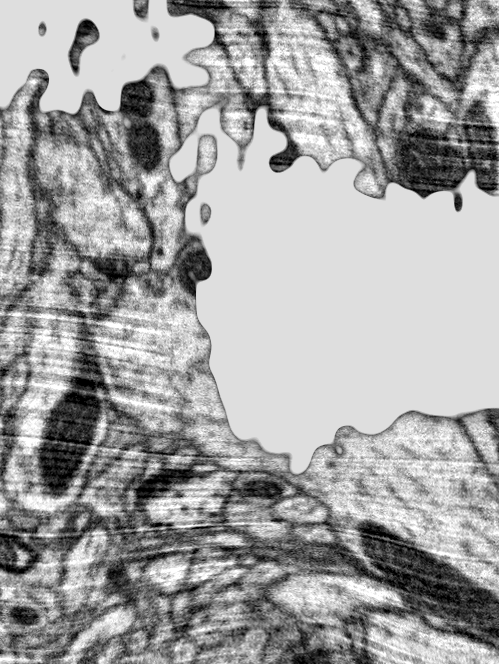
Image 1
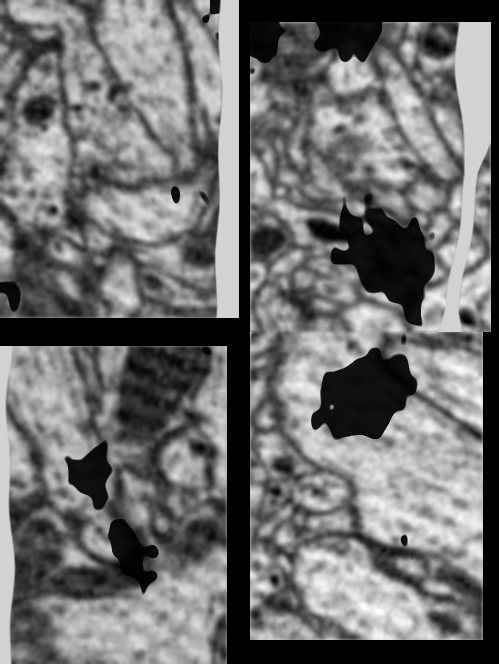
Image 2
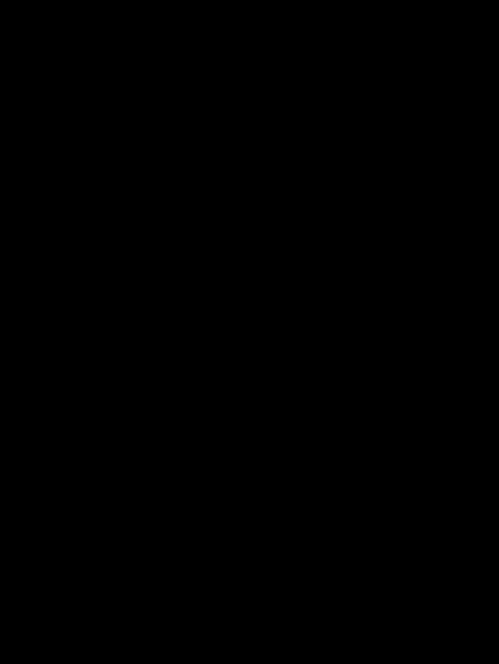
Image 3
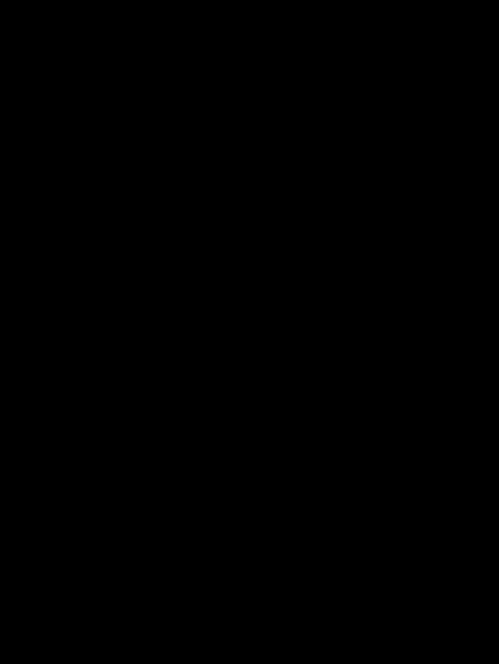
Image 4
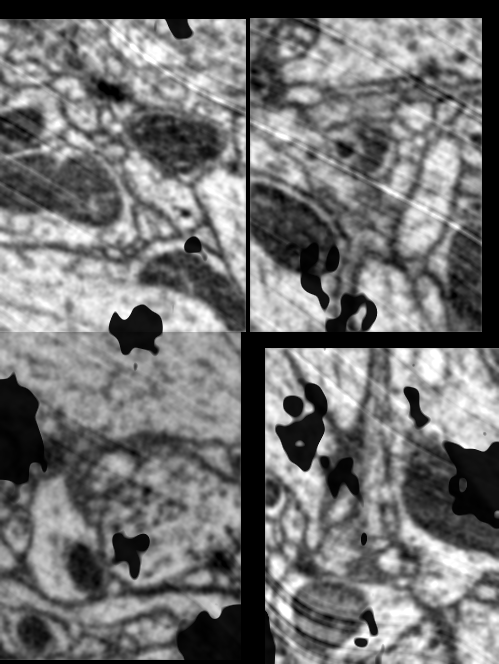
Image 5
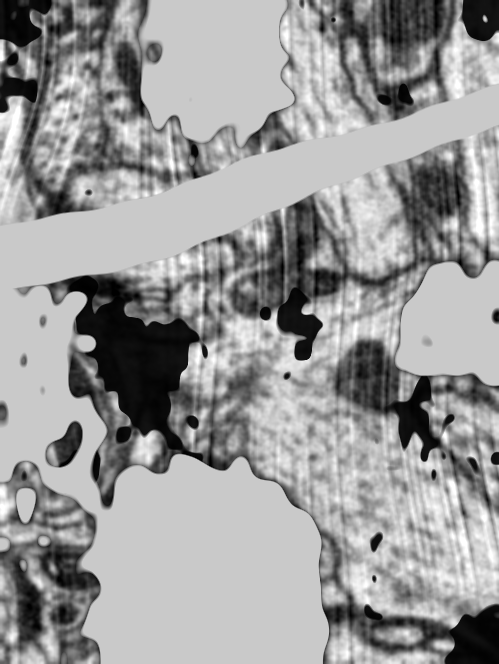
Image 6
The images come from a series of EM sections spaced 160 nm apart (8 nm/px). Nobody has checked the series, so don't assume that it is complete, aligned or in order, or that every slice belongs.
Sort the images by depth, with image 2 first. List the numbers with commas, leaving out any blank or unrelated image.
2, 6, 1, 5

